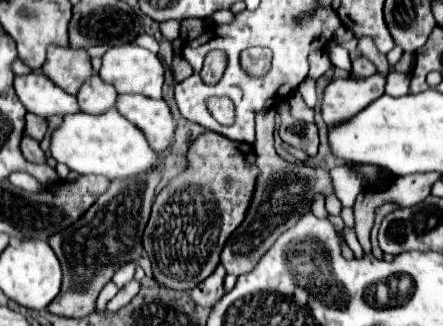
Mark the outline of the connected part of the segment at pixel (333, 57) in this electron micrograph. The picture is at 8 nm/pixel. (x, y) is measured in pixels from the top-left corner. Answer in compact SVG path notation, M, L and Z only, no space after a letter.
M334 46L334 48L328 52L328 56L330 56L330 61L336 68L346 70L351 76L352 62L350 56L348 56L348 52L346 52L344 48Z

